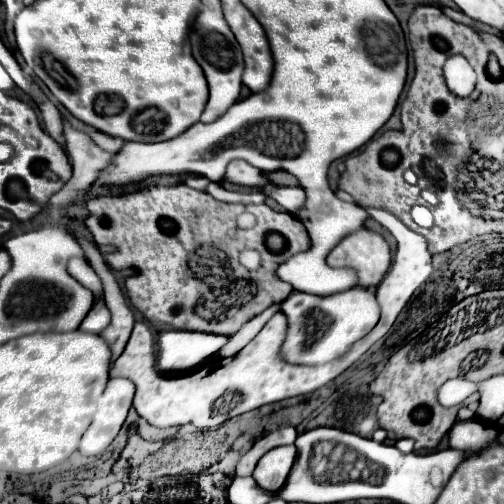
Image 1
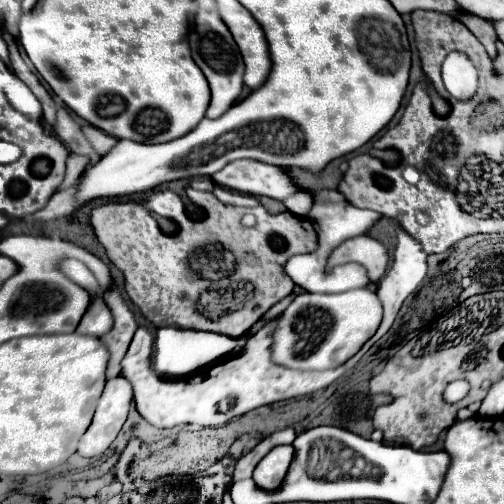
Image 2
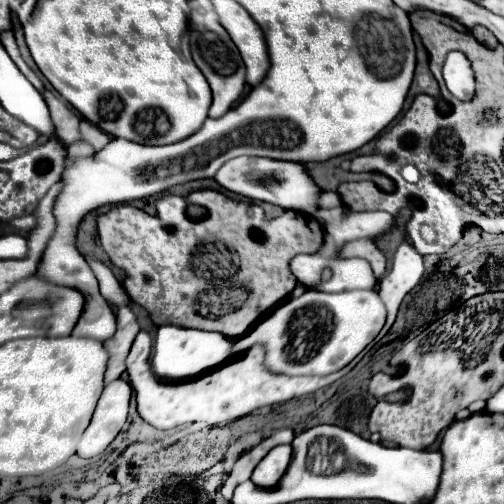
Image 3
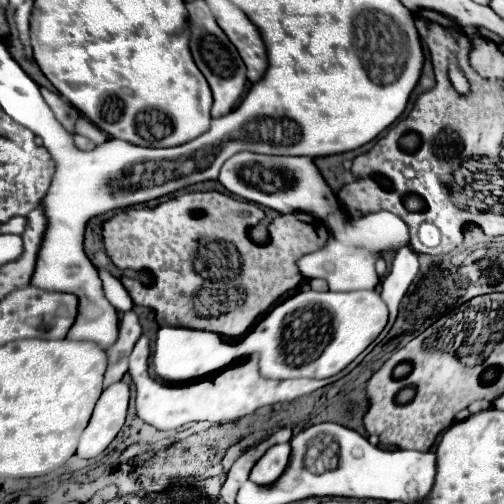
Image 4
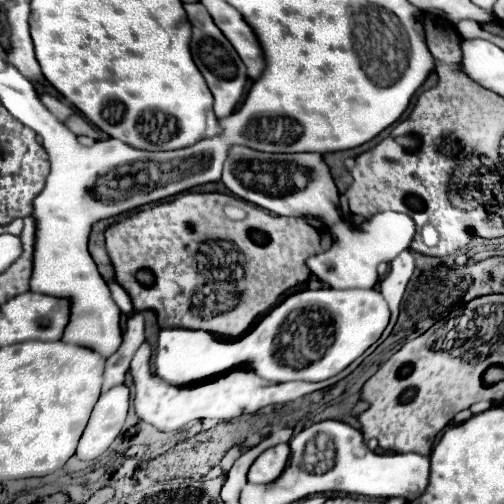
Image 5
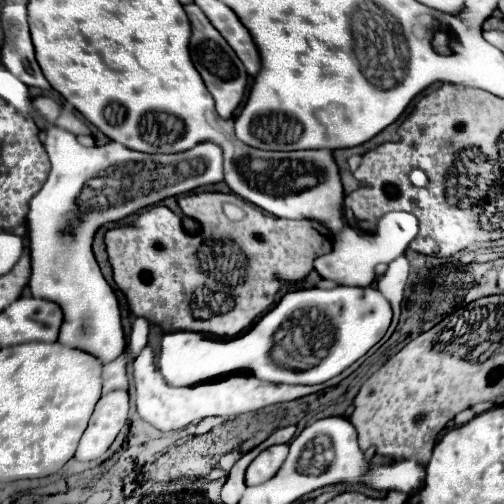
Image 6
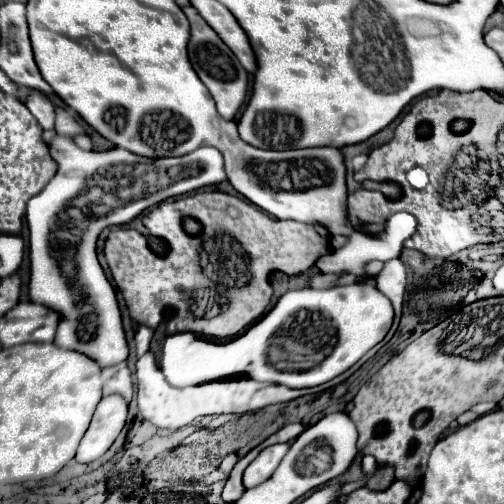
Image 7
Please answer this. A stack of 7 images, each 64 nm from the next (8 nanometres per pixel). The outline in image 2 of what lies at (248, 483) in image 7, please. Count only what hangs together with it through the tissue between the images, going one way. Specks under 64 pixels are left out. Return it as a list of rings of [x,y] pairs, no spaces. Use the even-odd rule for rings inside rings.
[[[276,446],[272,448],[256,466],[254,470],[254,482],[262,488],[262,490],[276,490],[280,488],[286,470],[292,462],[294,456],[294,448],[292,446]]]

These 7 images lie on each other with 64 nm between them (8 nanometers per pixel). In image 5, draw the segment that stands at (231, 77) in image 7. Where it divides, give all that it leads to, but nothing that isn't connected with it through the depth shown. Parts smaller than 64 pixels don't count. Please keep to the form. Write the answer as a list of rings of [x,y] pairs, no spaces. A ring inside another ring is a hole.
[[[200,2],[194,4],[184,4],[184,10],[192,22],[192,58],[198,66],[198,70],[202,72],[212,96],[214,96],[214,112],[218,118],[226,118],[234,112],[236,104],[240,102],[242,94],[244,94],[244,86],[246,86],[246,66],[240,60],[240,56],[236,54],[236,50],[232,48],[232,44],[226,40],[226,36],[216,28],[216,24],[212,22],[210,14],[206,12],[206,8]]]

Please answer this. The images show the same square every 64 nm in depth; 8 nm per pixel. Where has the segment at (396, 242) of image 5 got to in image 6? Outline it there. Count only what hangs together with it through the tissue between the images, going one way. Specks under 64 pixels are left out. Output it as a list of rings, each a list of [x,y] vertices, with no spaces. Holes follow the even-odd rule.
[[[388,212],[378,220],[378,226],[372,234],[358,236],[350,228],[338,234],[338,242],[330,254],[324,254],[314,260],[314,268],[322,278],[336,280],[346,286],[368,286],[374,280],[374,266],[380,262],[392,262],[404,254],[408,244],[418,234],[418,220],[414,214],[408,212]]]

